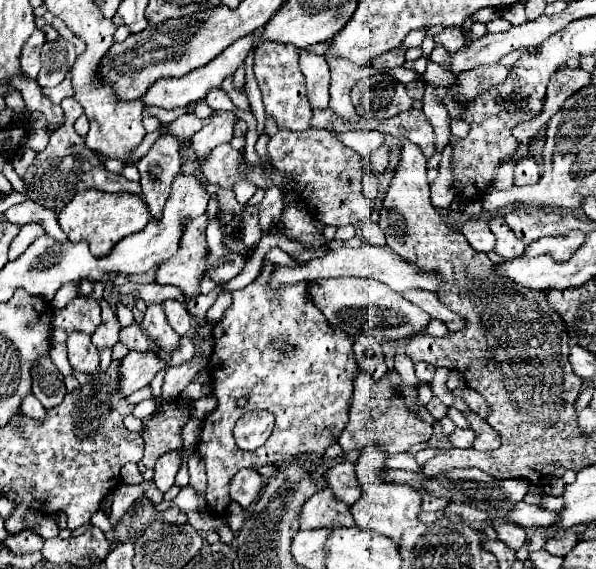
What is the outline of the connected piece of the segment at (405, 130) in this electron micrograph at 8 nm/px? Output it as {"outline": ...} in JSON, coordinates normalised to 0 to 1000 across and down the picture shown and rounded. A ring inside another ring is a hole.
{"outline":[[[685,193],[674,200],[664,200],[661,207],[634,211],[631,207],[611,207],[592,218],[597,225],[614,228],[638,228],[638,232],[651,232],[658,239],[681,239],[688,250],[695,250],[698,257],[705,257],[705,264],[711,267],[715,278],[725,278],[732,267],[728,257],[728,228],[718,218],[715,204],[708,193]]]}

